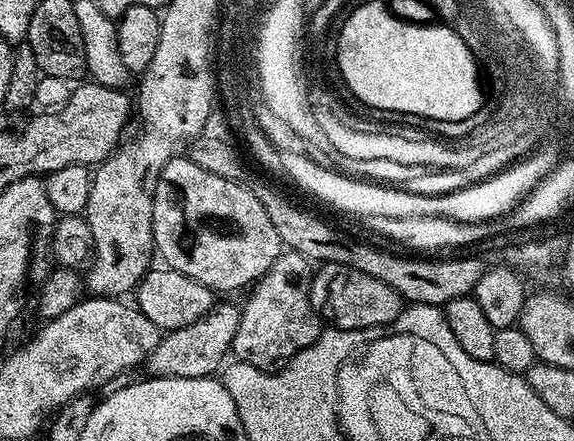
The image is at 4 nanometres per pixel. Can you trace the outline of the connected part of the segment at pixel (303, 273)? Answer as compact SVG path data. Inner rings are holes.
M283 252L275 264L267 268L264 276L253 283L248 291L249 300L241 306L239 328L233 337L231 354L236 361L276 372L282 370L296 354L315 344L321 335L323 322L309 295L314 273L310 259L302 254Z

